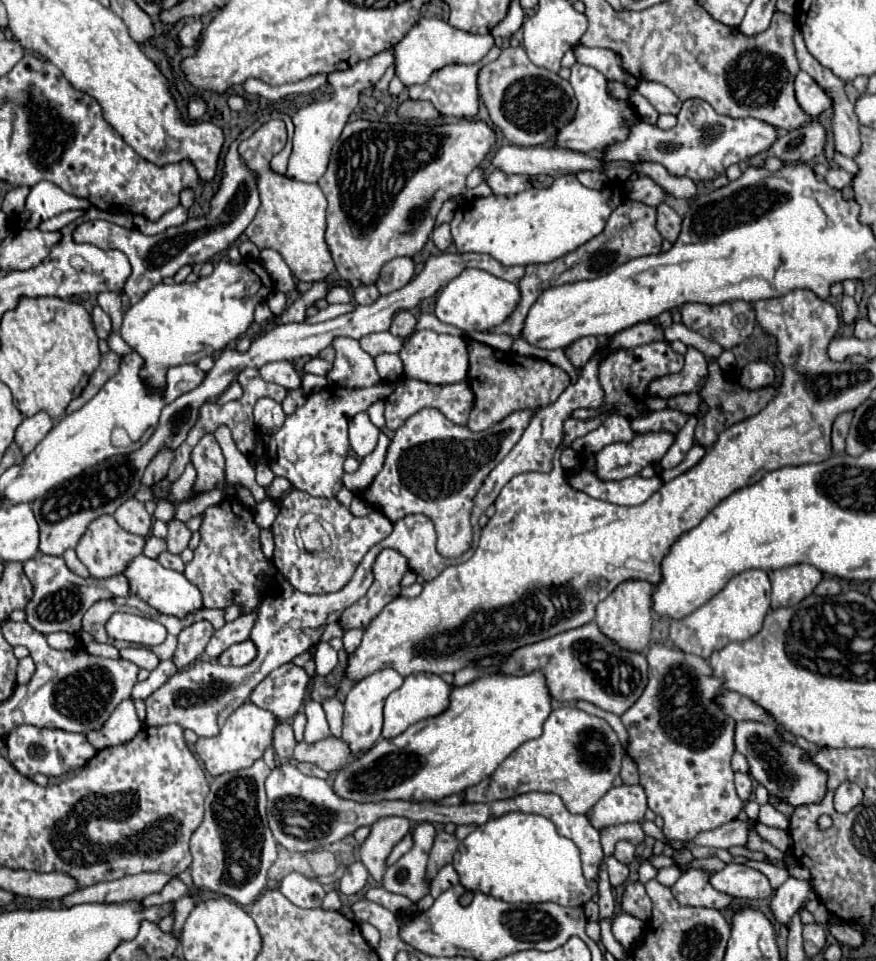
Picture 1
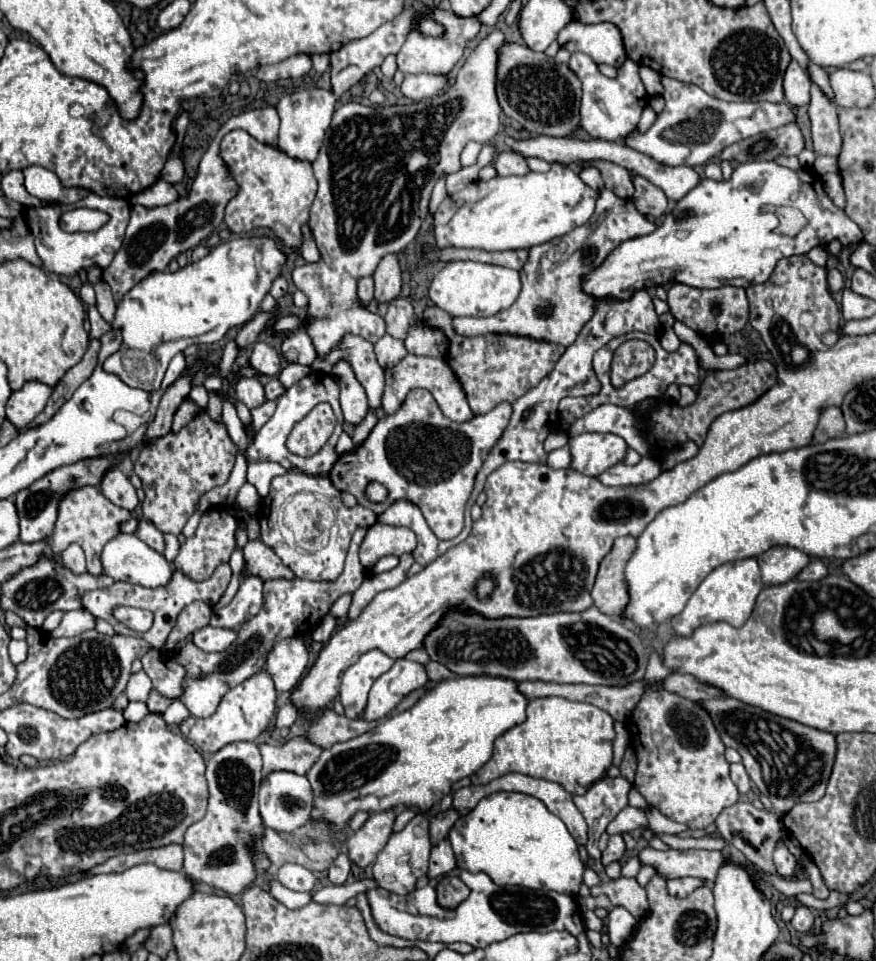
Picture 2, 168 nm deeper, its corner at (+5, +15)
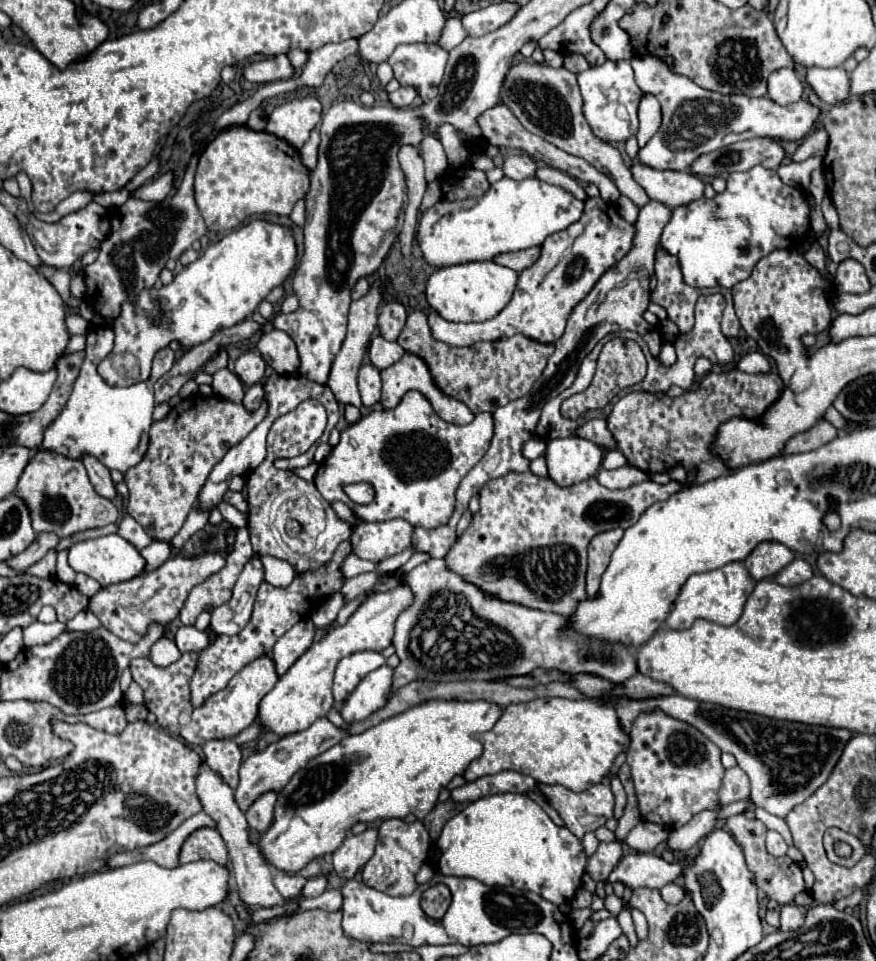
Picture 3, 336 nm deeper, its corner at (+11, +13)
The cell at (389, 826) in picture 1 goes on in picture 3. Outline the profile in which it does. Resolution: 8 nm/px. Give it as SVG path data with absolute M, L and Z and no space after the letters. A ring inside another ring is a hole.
M366 829L360 835L348 835L340 849L332 853L332 867L342 879L352 879L358 869L372 857L376 845L376 829Z

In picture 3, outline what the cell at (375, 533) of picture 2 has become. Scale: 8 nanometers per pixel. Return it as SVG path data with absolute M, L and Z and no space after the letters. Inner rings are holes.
M404 519L384 523L362 521L352 531L352 551L358 557L392 557L410 545L414 527Z

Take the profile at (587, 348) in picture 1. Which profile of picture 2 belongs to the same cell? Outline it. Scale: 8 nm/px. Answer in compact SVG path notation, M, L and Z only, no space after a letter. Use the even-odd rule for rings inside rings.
M602 189L596 201L596 211L592 219L586 223L588 227L578 227L572 235L566 237L568 247L560 247L560 239L536 245L528 251L528 261L520 269L522 291L514 305L492 315L492 317L456 317L454 329L458 335L486 335L486 333L508 333L508 335L524 335L532 339L542 339L548 343L558 343L570 347L580 335L582 327L594 315L594 299L586 297L580 289L582 277L598 267L614 247L632 237L642 237L654 233L656 225L642 215L632 199L622 199L610 189ZM552 307L550 317L542 317L538 309Z

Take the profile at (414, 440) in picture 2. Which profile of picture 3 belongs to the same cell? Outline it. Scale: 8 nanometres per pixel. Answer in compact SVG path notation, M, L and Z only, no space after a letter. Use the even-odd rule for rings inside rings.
M408 391L394 409L370 411L348 425L340 433L340 443L320 463L314 483L324 501L344 501L362 521L404 519L414 527L432 529L448 523L456 487L484 457L492 433L490 413L476 415L468 425L454 425L440 419L422 393ZM346 483L370 483L374 487L372 503L356 507L342 491Z

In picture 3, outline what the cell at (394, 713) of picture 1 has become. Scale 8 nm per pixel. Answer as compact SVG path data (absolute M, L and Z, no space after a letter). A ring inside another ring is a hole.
M382 665L376 671L370 671L342 703L340 707L342 719L346 723L354 723L382 709L386 705L390 685L392 685L392 669L388 665Z

